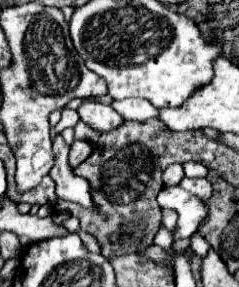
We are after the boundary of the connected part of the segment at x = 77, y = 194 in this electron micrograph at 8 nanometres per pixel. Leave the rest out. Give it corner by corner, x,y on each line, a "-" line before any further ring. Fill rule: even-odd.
59,134
53,140
53,152
55,152
55,166
51,170
51,178
57,184
57,196
61,200
71,200
71,202
77,202
81,206
93,208
89,184
87,184
87,180
73,174
73,170
67,162
69,146
65,144
65,140

